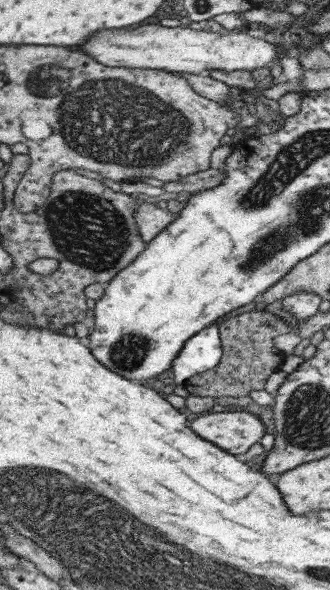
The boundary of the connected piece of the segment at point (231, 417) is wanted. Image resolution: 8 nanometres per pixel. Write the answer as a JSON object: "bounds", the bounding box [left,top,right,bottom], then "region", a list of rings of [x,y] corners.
{"bounds":[190,411,266,455],"region":[[[244,411],[208,412],[196,416],[190,426],[198,435],[231,455],[243,455],[266,435],[264,423]]]}

